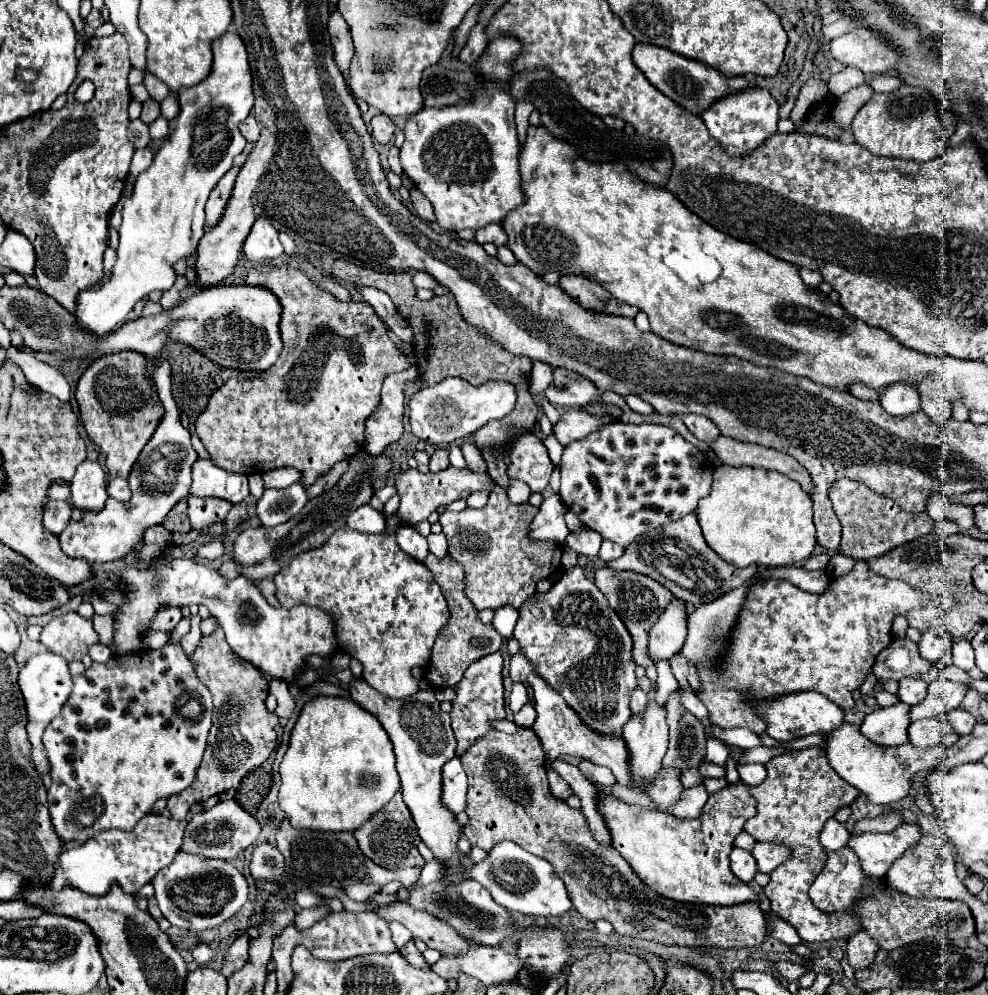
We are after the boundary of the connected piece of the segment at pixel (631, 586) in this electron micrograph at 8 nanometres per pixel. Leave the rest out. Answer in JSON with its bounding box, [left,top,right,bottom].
[594,568,674,664]

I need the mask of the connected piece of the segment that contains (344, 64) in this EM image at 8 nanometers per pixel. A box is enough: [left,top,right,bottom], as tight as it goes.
[328,8,354,78]

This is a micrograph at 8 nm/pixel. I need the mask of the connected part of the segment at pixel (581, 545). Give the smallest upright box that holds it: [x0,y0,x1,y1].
[562,528,603,555]

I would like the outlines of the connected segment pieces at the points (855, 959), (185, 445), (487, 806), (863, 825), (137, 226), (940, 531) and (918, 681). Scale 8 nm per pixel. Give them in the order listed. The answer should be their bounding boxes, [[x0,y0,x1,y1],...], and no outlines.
[[846,930,878,970],[58,358,196,564],[462,726,766,948],[850,812,902,836],[74,30,254,336],[932,520,960,536],[898,678,926,706]]

